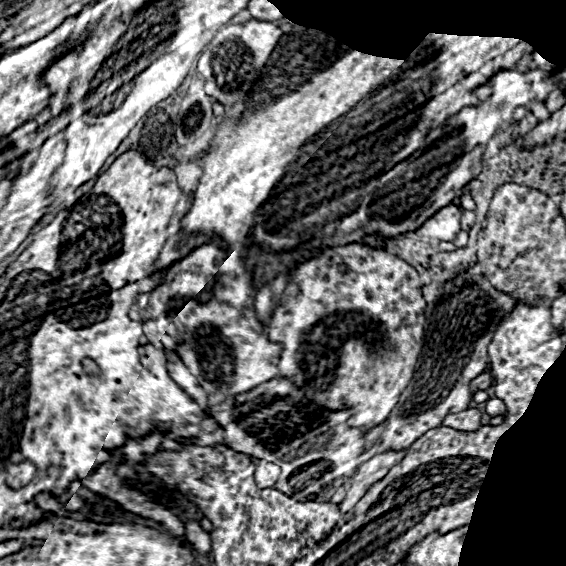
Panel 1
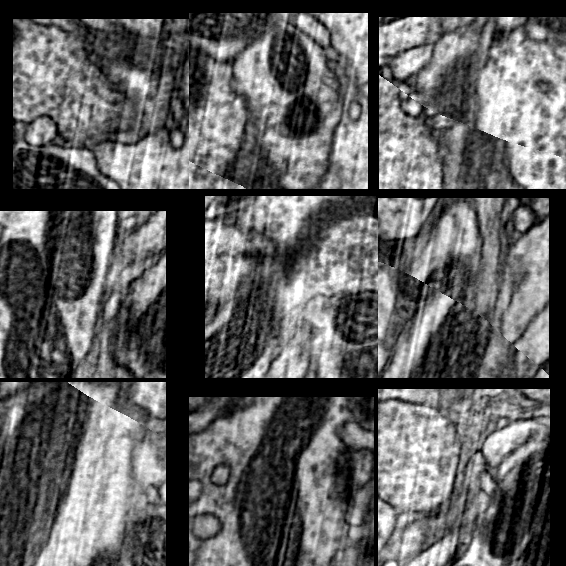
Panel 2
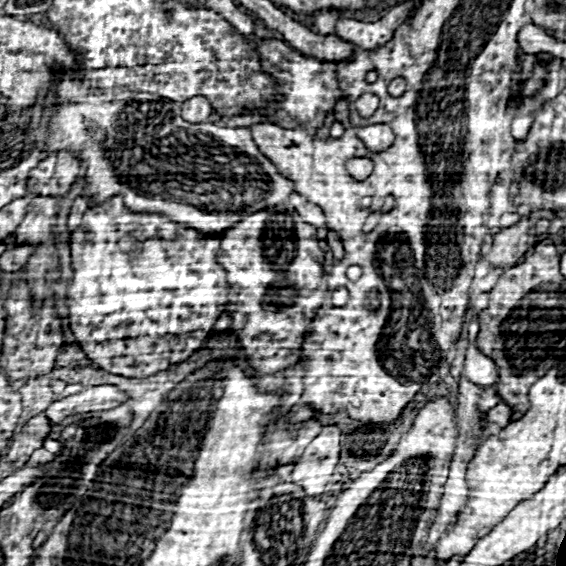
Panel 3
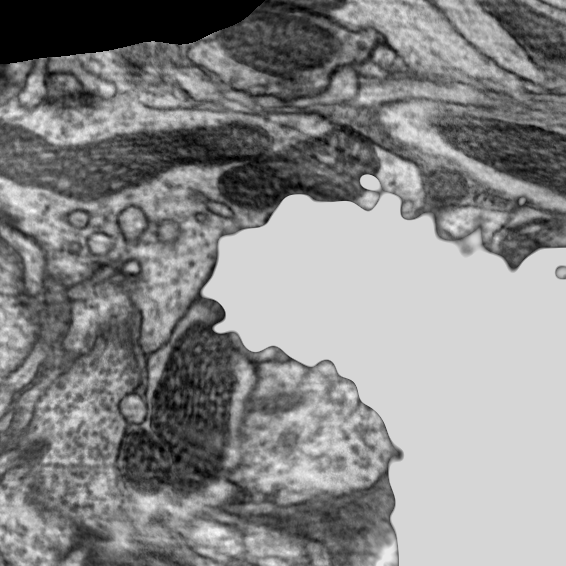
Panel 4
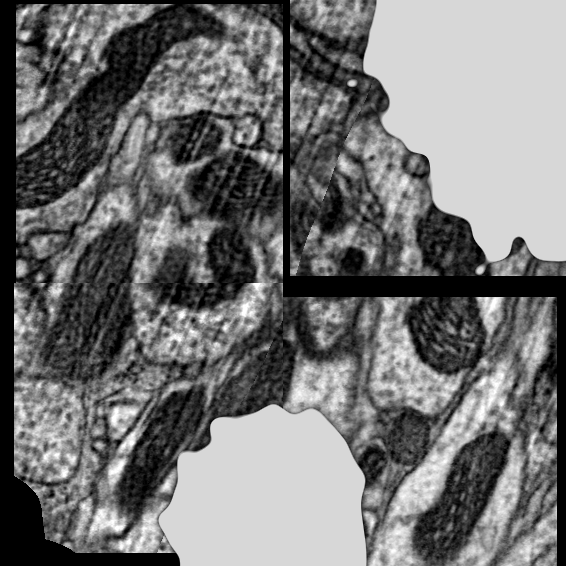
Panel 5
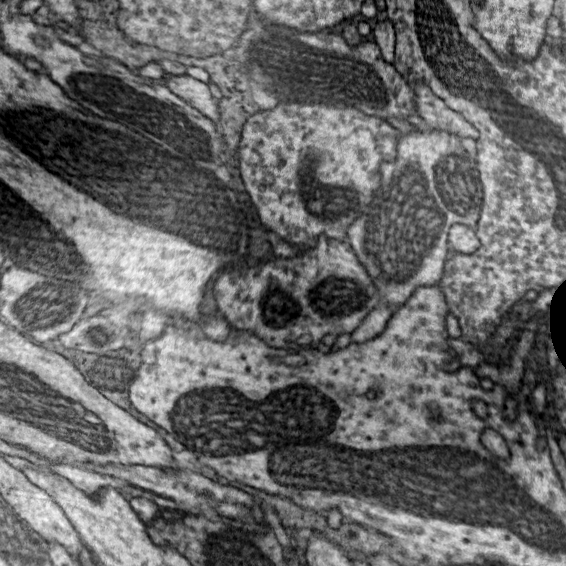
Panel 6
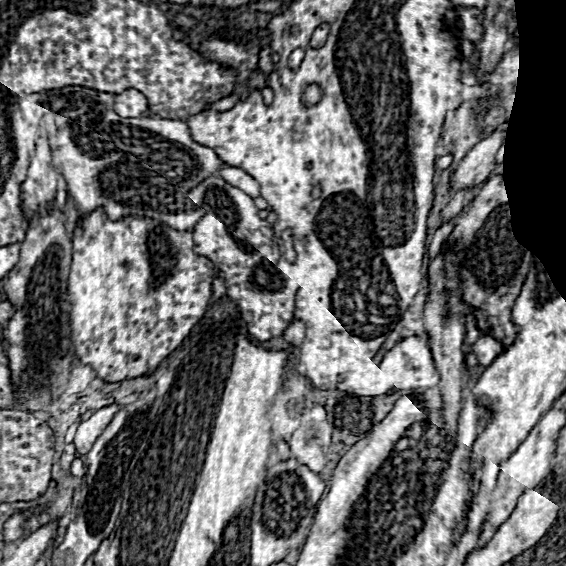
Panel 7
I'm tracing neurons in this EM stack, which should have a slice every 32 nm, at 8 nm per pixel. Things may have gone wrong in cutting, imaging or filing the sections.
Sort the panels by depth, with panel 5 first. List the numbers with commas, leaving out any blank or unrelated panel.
5, 1, 6, 7, 2, 4, 3

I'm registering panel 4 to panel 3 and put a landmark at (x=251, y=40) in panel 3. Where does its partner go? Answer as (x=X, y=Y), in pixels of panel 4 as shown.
(x=65, y=366)

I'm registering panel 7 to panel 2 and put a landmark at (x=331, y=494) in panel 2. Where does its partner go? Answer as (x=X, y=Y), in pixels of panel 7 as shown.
(x=440, y=51)

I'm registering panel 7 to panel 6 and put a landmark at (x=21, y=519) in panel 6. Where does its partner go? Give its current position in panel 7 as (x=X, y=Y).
(x=554, y=517)

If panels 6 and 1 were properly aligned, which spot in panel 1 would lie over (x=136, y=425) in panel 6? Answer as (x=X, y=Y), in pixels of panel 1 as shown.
(x=104, y=150)

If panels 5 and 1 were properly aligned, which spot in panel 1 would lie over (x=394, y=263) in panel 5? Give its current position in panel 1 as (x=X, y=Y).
(x=140, y=296)

